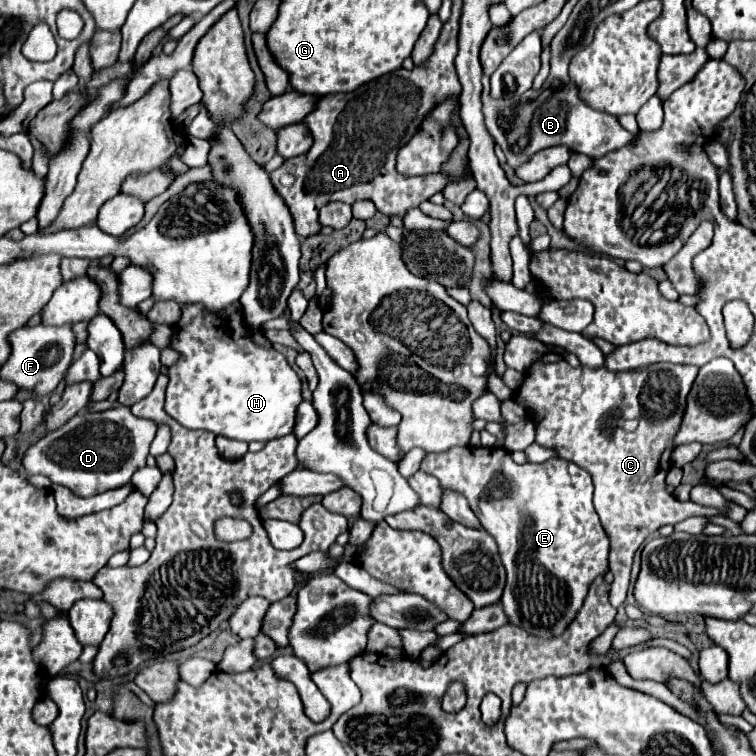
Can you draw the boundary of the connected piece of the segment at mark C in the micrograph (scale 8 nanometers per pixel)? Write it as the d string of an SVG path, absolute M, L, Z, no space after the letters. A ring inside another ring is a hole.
M546 352L542 354L528 370L520 390L516 390L514 400L526 410L526 416L536 424L536 444L550 448L556 452L558 458L570 460L580 468L588 470L596 492L594 492L594 508L600 516L600 522L610 538L610 572L614 580L610 584L610 602L614 608L622 606L626 600L626 590L630 582L630 566L634 552L638 546L660 526L676 524L688 516L714 516L720 514L718 510L708 510L692 501L681 502L664 490L666 474L670 468L670 452L674 450L672 436L676 434L682 414L686 396L690 386L698 374L696 366L684 364L668 364L658 362L652 366L626 370L626 372L610 372L602 368L586 368L578 366L572 368L560 354ZM628 418L638 418L638 428L634 432L624 432L622 424Z

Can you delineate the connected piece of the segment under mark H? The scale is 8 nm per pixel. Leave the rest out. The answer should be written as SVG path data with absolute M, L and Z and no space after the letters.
M240 302L234 304L238 316L233 321L224 320L220 317L220 312L206 312L204 308L200 306L182 306L182 318L178 320L178 330L174 328L174 336L172 336L172 348L180 352L180 360L176 364L172 364L168 368L168 388L166 388L166 404L164 404L164 410L174 418L178 420L184 428L190 428L190 430L210 430L214 434L222 434L226 438L232 438L232 440L244 440L244 442L252 442L252 440L260 440L260 442L266 442L266 440L272 440L272 438L278 438L278 436L284 436L284 434L290 434L292 428L294 428L294 414L296 414L296 406L302 402L302 384L300 384L300 378L298 374L290 368L290 364L286 362L286 358L276 352L276 350L266 350L262 346L256 346L250 336L248 336L248 328L244 326L244 320L242 320L242 305Z

